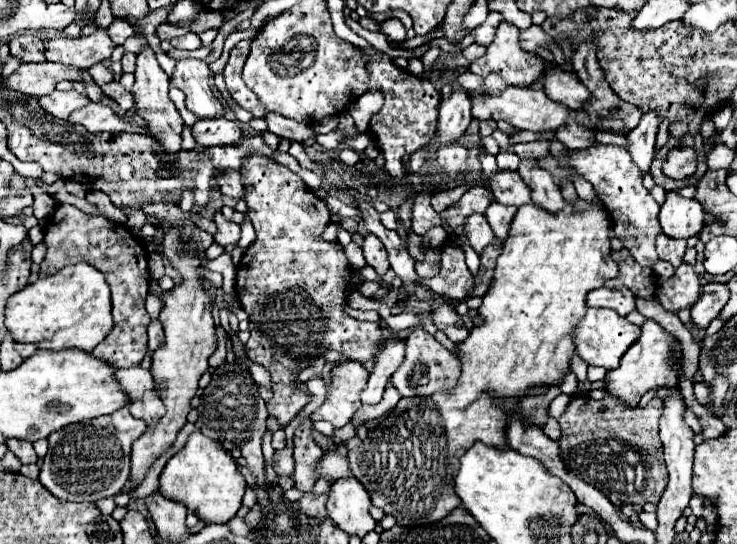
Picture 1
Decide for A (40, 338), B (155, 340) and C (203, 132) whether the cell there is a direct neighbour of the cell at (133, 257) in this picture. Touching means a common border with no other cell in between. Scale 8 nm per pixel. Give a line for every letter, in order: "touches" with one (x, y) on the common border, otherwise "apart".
A: touches (110, 293)
B: touches (147, 334)
C: apart

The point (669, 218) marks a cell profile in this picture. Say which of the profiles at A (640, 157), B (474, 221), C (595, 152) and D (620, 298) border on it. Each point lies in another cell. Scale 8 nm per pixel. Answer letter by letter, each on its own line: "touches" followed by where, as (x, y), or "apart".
A: apart
B: apart
C: touches (658, 219)
D: apart

